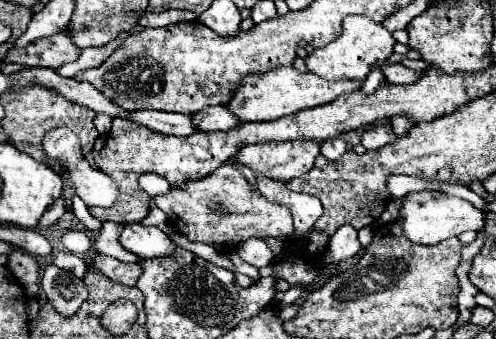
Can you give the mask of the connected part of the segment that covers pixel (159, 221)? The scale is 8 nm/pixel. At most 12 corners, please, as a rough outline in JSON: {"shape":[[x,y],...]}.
{"shape":[[151,209],[141,221],[143,225],[155,225],[171,235],[169,221],[161,209]]}

